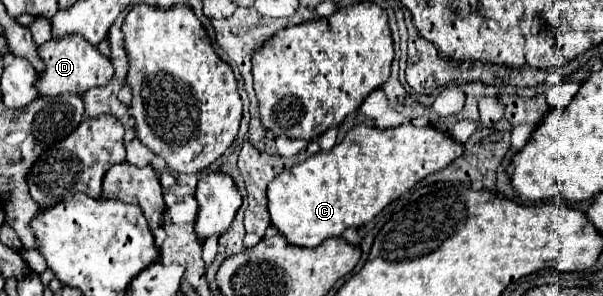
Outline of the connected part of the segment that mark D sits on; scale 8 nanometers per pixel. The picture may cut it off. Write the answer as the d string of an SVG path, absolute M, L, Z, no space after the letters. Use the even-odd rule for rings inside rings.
M70 35L64 39L50 39L38 47L38 55L44 61L44 71L38 75L38 81L36 81L40 95L48 95L48 97L62 95L62 93L82 95L92 87L106 85L114 75L114 67L110 59L102 57L98 53L98 47L90 45L84 37L78 37L78 35Z

